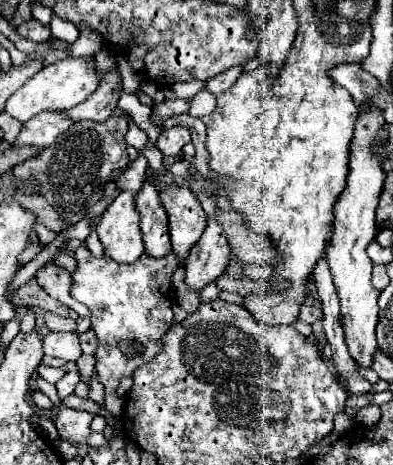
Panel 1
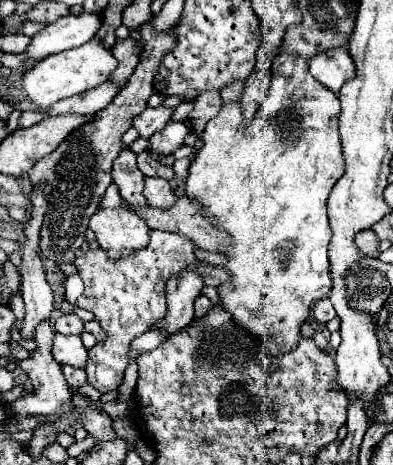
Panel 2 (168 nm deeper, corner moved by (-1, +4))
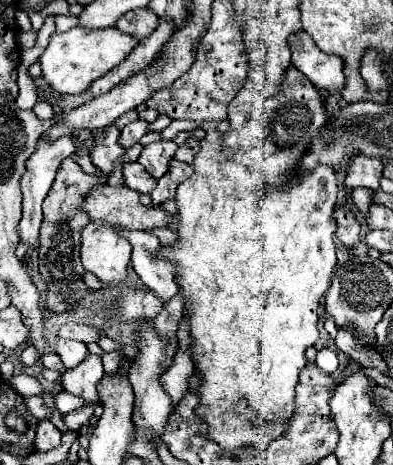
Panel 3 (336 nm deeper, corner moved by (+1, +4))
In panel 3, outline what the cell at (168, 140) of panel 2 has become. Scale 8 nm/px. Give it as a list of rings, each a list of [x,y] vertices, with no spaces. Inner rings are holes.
[[[157,140],[157,142],[151,142],[149,146],[143,148],[141,156],[139,156],[139,164],[145,166],[145,170],[153,176],[153,178],[161,178],[167,168],[169,168],[169,160],[173,158],[177,150],[177,144],[173,140]]]

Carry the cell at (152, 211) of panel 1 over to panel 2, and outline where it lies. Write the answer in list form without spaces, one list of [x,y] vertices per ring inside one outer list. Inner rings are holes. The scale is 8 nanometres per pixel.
[[[123,146],[117,160],[113,162],[113,170],[111,170],[113,182],[119,186],[121,198],[135,204],[135,206],[143,206],[147,204],[143,198],[143,174],[139,172],[137,164],[135,164],[135,154],[131,152],[129,146]]]

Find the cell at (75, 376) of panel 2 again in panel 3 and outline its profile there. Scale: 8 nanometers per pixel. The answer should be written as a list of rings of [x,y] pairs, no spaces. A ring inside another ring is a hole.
[[[49,352],[49,354],[45,354],[43,358],[41,358],[41,362],[43,362],[43,366],[45,368],[51,368],[51,370],[57,370],[57,372],[65,372],[67,368],[65,368],[65,364],[57,358],[57,354],[53,354],[53,352]]]

